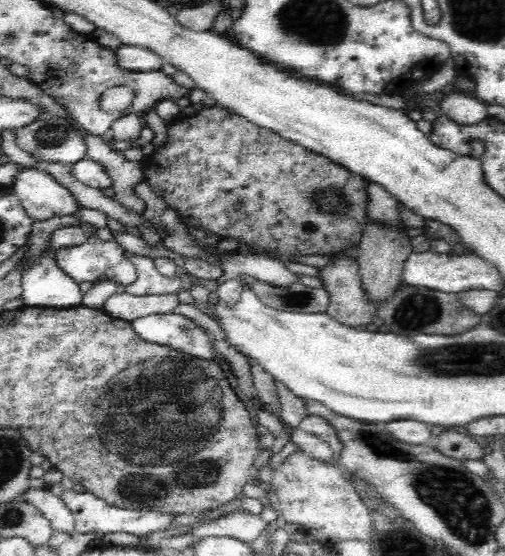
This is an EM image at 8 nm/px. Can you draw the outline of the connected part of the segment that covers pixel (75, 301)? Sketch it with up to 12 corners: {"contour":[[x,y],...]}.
{"contour":[[53,254],[22,269],[24,305],[81,306],[79,284]]}

